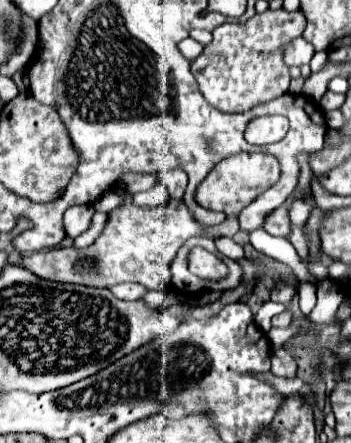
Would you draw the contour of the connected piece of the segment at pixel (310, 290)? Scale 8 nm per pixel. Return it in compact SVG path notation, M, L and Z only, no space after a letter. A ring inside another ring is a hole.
M308 282L300 284L298 286L298 296L300 296L300 310L302 310L304 316L308 316L310 310L314 308L314 304L316 304L316 286L308 284Z

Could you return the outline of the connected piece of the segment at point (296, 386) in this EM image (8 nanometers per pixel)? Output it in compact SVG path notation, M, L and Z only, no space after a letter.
M272 372L268 374L254 374L254 378L258 378L260 382L268 382L272 388L276 388L276 392L280 392L282 396L288 396L288 394L296 394L300 392L302 388L302 378L280 378L280 376L274 376Z

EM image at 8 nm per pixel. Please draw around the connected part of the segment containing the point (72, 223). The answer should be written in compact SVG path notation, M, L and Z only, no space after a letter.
M80 206L80 208L70 208L66 214L64 214L64 228L66 228L66 234L70 238L76 238L80 236L84 230L90 228L92 224L92 214L94 214L94 206Z

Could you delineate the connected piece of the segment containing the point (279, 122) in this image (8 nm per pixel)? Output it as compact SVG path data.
M262 116L248 124L246 142L254 146L264 146L272 142L280 142L288 132L288 122L280 116Z

